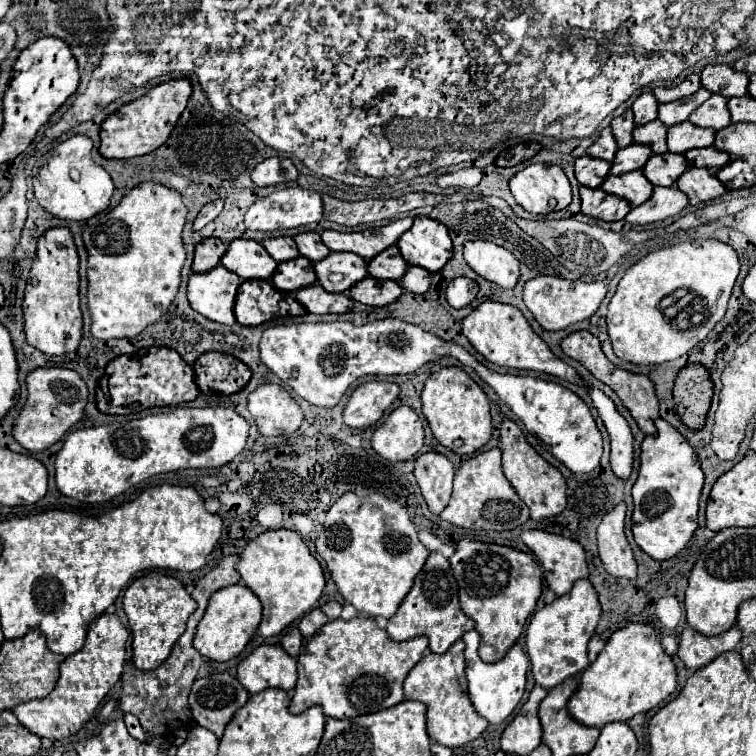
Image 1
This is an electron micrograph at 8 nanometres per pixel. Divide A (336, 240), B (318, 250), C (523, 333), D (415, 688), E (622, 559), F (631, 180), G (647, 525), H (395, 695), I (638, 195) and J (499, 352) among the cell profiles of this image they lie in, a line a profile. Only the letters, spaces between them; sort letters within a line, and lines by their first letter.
A
B
C J
D
E
F I
G
H

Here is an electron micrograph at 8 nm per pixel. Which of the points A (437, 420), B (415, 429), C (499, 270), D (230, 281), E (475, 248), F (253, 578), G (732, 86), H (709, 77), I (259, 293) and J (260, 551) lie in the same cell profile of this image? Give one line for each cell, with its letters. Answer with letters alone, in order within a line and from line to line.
A
B
C E
D
F J
G H
I

